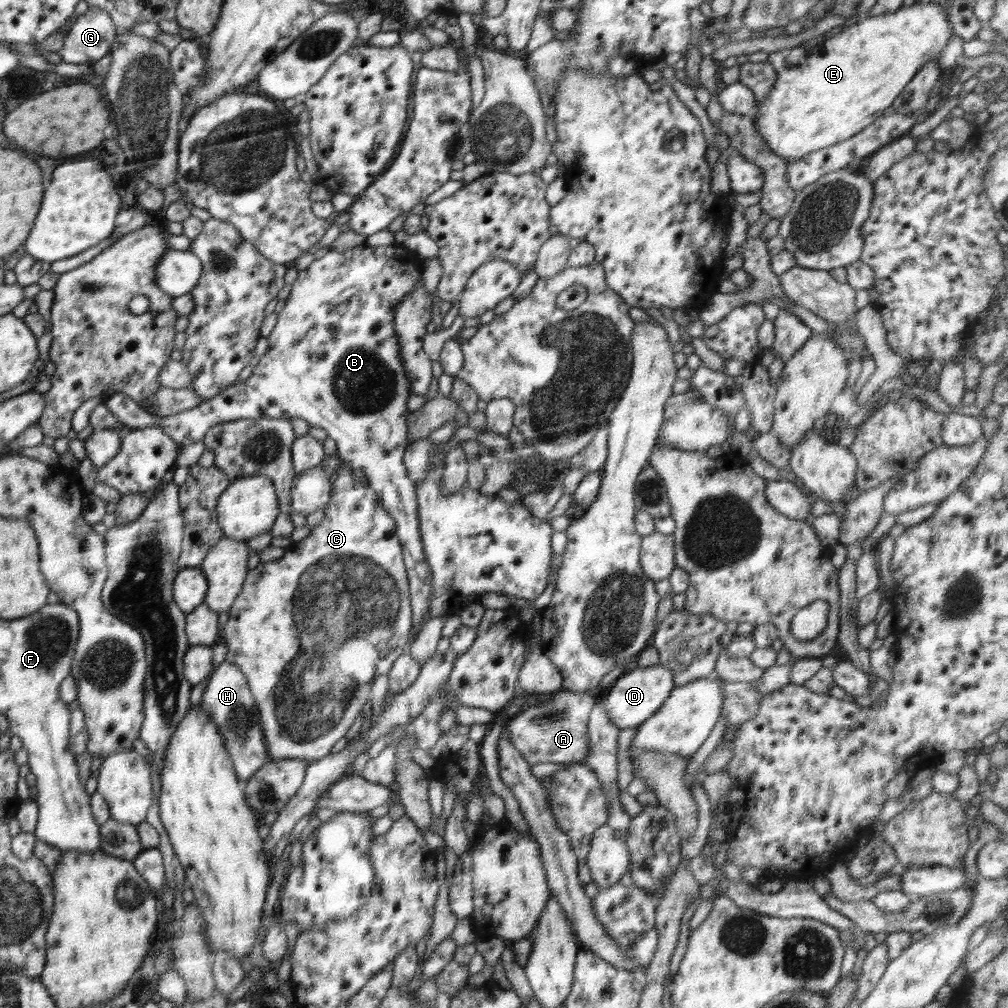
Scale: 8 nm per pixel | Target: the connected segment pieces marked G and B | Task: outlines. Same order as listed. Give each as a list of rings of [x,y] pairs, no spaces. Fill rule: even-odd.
[[[89,8],[70,26],[58,54],[68,63],[99,61],[112,52],[117,39],[111,14],[100,8]]]
[[[364,242],[354,248],[346,250],[344,254],[336,254],[334,249],[330,248],[330,251],[326,252],[321,258],[315,259],[311,266],[308,266],[307,270],[298,273],[298,277],[292,285],[292,290],[285,300],[284,308],[277,314],[278,322],[276,323],[274,329],[271,331],[270,335],[266,338],[268,343],[270,343],[270,348],[266,350],[264,356],[260,356],[258,364],[252,369],[252,374],[247,380],[238,381],[236,380],[228,388],[225,388],[220,394],[214,396],[210,400],[202,401],[199,405],[194,408],[183,410],[182,412],[162,416],[162,415],[152,415],[148,411],[140,408],[138,403],[134,402],[130,397],[127,397],[124,393],[118,393],[112,395],[108,400],[106,400],[105,405],[116,415],[118,422],[122,422],[125,426],[138,429],[144,428],[146,426],[155,426],[162,428],[164,432],[172,440],[180,445],[192,444],[194,442],[203,441],[203,437],[210,430],[210,428],[218,423],[223,423],[226,421],[236,420],[239,418],[279,418],[288,419],[289,421],[296,418],[302,418],[307,420],[311,426],[316,426],[324,428],[327,432],[327,437],[332,438],[336,442],[336,452],[341,458],[344,464],[350,466],[352,470],[362,470],[364,472],[364,484],[371,487],[378,496],[380,500],[380,505],[387,511],[387,514],[395,520],[396,524],[396,535],[400,540],[400,545],[402,548],[403,561],[407,570],[407,577],[409,580],[409,598],[411,599],[411,614],[412,614],[412,626],[418,627],[418,632],[414,634],[414,639],[420,633],[422,625],[426,623],[424,619],[425,613],[429,610],[429,598],[432,595],[432,574],[428,562],[426,562],[426,556],[424,556],[420,530],[419,530],[419,519],[418,519],[418,506],[417,497],[415,494],[415,483],[409,478],[407,467],[403,464],[404,452],[406,452],[406,446],[410,443],[408,440],[408,425],[406,425],[406,418],[408,418],[408,396],[410,396],[410,379],[406,376],[406,369],[404,369],[404,363],[402,363],[402,357],[398,354],[400,350],[400,345],[398,345],[398,335],[394,331],[394,316],[396,316],[396,306],[406,298],[406,294],[410,294],[416,286],[416,282],[420,280],[422,270],[421,270],[421,260],[418,259],[417,255],[410,250],[407,250],[404,246],[394,243],[392,245],[384,246],[371,246],[370,244]]]

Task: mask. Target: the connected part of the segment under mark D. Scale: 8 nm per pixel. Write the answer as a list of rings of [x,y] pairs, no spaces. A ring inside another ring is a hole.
[[[656,664],[656,666],[640,668],[632,665],[613,682],[610,692],[603,700],[604,712],[608,714],[610,722],[620,730],[639,727],[664,704],[674,687],[672,670],[668,670],[666,666]]]

